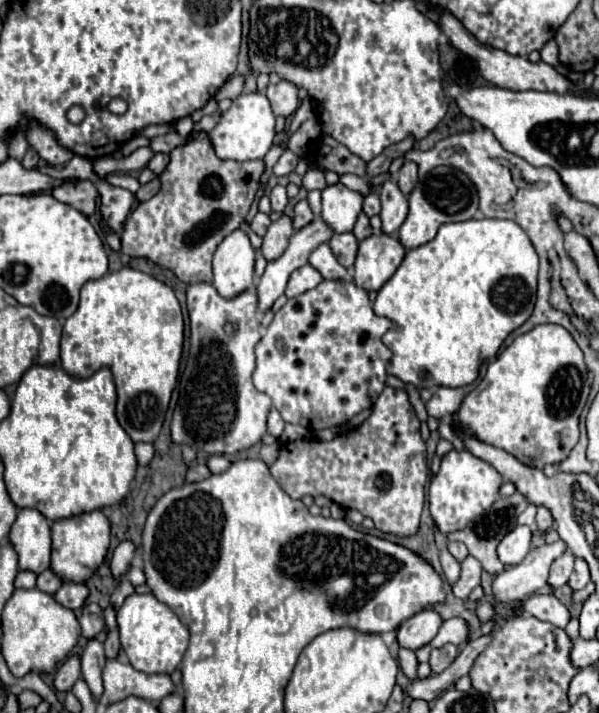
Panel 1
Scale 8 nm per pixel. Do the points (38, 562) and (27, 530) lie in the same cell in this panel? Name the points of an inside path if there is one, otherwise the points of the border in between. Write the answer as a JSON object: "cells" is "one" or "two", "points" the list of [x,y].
{"cells":"one","points":[[38,556]]}

